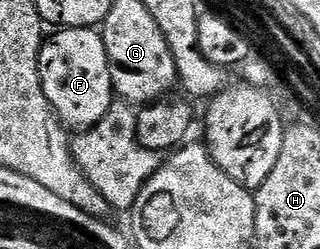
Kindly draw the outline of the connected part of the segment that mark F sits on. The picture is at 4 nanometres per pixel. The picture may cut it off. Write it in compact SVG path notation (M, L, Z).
M99 28L66 29L47 38L40 49L40 85L61 122L69 130L92 129L110 111L114 102L110 63L104 34Z

